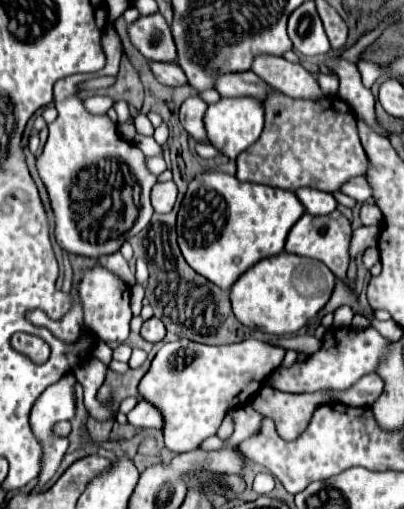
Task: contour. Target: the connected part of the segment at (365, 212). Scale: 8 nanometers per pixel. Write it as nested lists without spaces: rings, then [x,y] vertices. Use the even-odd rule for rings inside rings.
[[[366,202],[362,206],[362,210],[360,210],[360,218],[362,218],[362,224],[380,224],[382,214],[380,214],[380,210],[378,210],[376,204]]]

